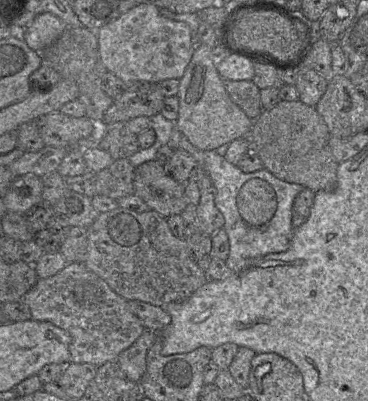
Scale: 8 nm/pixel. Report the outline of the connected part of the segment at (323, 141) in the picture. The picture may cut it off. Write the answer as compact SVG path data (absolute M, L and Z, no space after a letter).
M296 100L279 101L273 108L263 110L254 120L246 138L250 142L250 151L262 160L264 168L275 177L318 192L333 188L337 181L339 163L329 147L330 136L329 129L316 108Z

